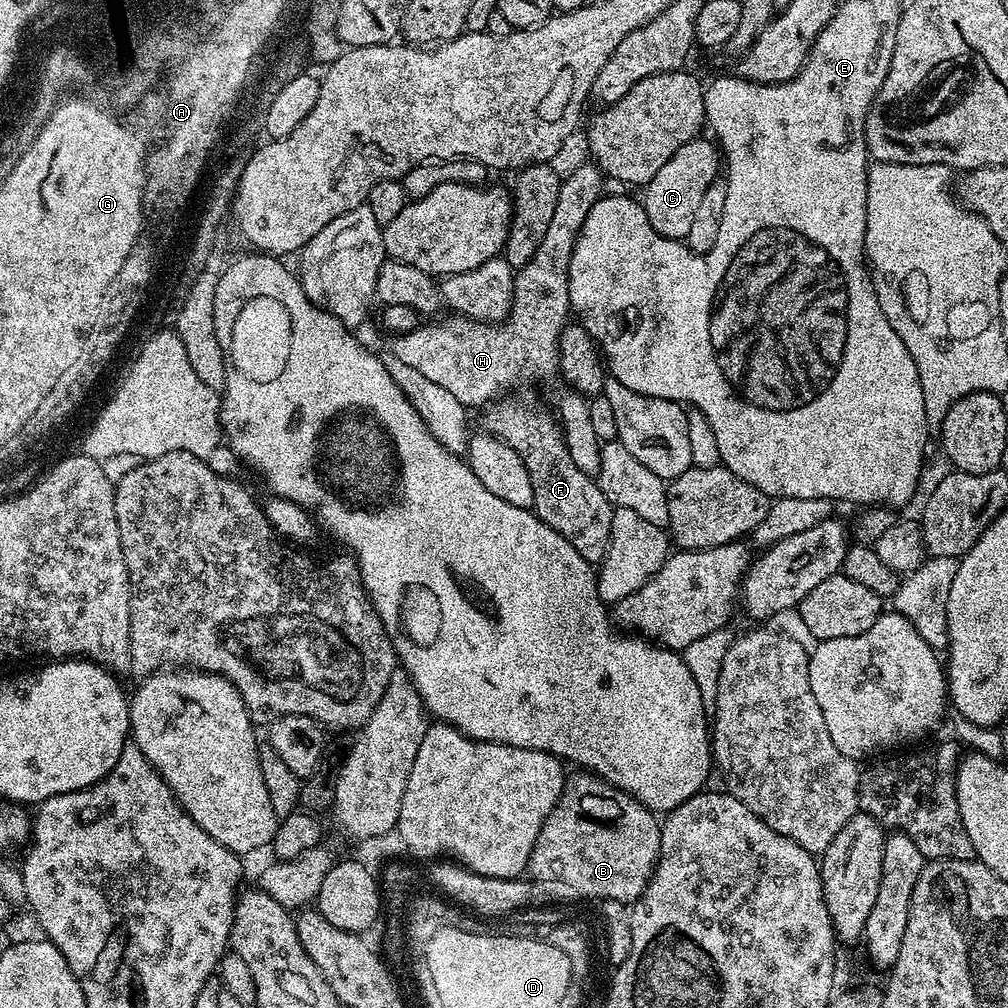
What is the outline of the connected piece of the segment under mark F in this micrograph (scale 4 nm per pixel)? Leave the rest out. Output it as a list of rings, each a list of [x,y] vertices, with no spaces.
[[[501,398],[491,401],[483,409],[484,424],[483,431],[489,432],[492,436],[497,436],[506,446],[510,446],[522,458],[526,470],[530,474],[530,482],[534,486],[534,502],[532,508],[546,526],[558,530],[582,558],[589,560],[594,566],[599,565],[604,559],[604,551],[608,548],[610,540],[610,522],[614,505],[602,494],[599,484],[593,477],[582,474],[578,466],[574,466],[574,458],[570,458],[570,450],[564,441],[564,429],[560,427],[557,417],[553,415],[547,407],[539,408],[536,404],[527,404],[524,400],[508,400],[512,398]]]

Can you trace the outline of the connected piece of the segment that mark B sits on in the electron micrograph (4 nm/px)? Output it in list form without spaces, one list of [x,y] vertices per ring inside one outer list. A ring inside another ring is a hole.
[[[587,770],[573,772],[576,773],[573,776],[571,773],[565,779],[556,805],[538,834],[534,850],[528,859],[527,875],[534,880],[557,879],[580,888],[580,893],[615,896],[634,902],[646,890],[648,880],[656,868],[656,859],[660,856],[661,821],[657,813],[622,789],[615,788],[601,776]]]

